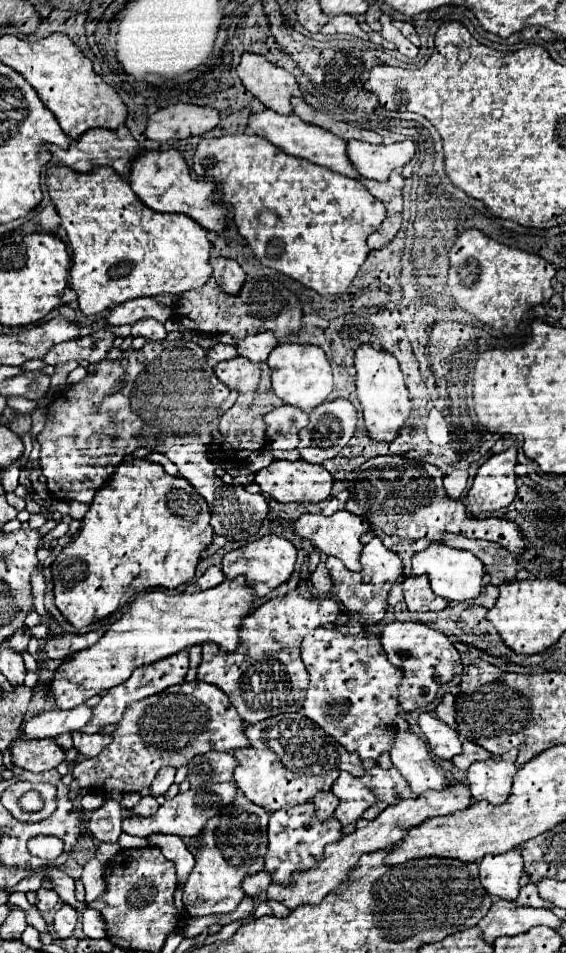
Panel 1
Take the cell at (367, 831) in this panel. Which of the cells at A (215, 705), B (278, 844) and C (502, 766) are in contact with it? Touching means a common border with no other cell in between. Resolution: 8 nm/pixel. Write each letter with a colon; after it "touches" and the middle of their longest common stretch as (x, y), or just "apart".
A: apart
B: touches (312, 867)
C: touches (468, 788)

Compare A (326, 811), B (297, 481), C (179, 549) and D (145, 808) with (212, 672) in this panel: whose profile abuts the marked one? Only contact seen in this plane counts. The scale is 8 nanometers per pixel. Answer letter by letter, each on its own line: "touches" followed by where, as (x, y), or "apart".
A: apart
B: apart
C: apart
D: apart

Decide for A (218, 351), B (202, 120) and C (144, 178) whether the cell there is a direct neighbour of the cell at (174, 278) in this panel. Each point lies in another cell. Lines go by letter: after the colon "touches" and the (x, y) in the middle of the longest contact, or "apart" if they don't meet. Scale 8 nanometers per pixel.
A: apart
B: apart
C: touches (161, 212)

